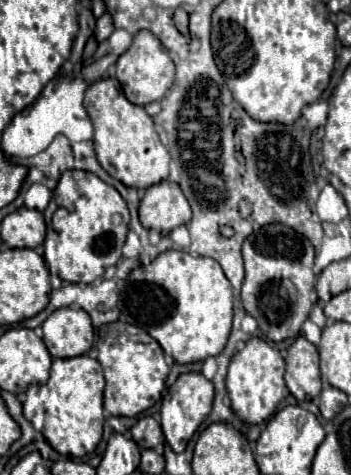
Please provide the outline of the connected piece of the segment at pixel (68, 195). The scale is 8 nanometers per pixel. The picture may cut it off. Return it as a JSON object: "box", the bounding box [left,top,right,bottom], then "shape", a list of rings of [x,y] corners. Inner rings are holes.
{"box":[43,171,129,283],"shape":[[[65,171],[53,191],[53,203],[45,209],[45,221],[47,237],[43,243],[43,257],[49,271],[59,275],[63,281],[93,283],[107,271],[107,267],[121,259],[121,249],[129,231],[127,203],[115,187],[103,183],[95,173]],[[85,203],[95,203],[95,219],[85,219],[85,215],[91,213]]]}

